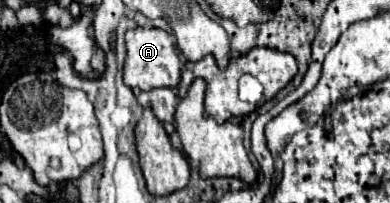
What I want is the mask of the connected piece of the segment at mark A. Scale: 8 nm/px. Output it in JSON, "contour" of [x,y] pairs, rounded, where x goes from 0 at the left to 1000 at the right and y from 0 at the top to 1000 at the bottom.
{"contour":[[[349,133],[323,163],[323,300],[318,300],[318,409],[344,448],[385,448],[400,429],[451,429],[462,409],[462,291],[446,251],[446,192],[421,143],[400,133]]]}

